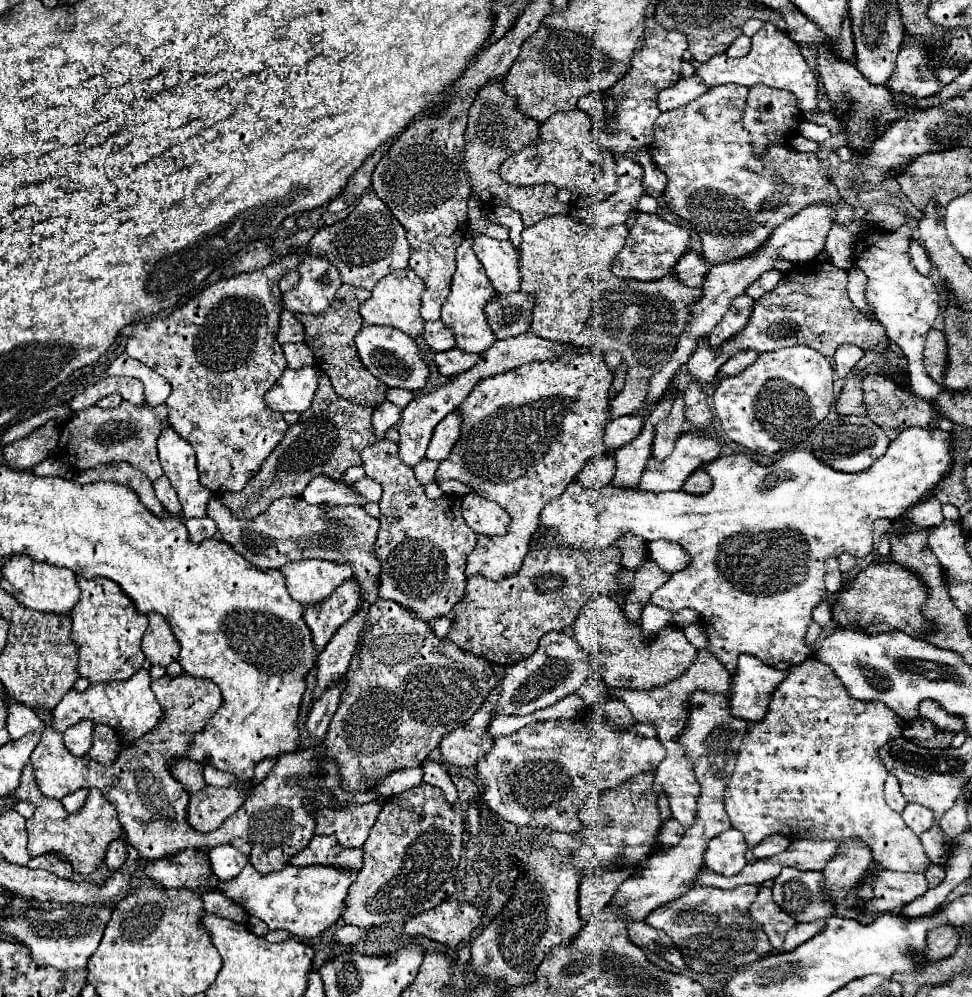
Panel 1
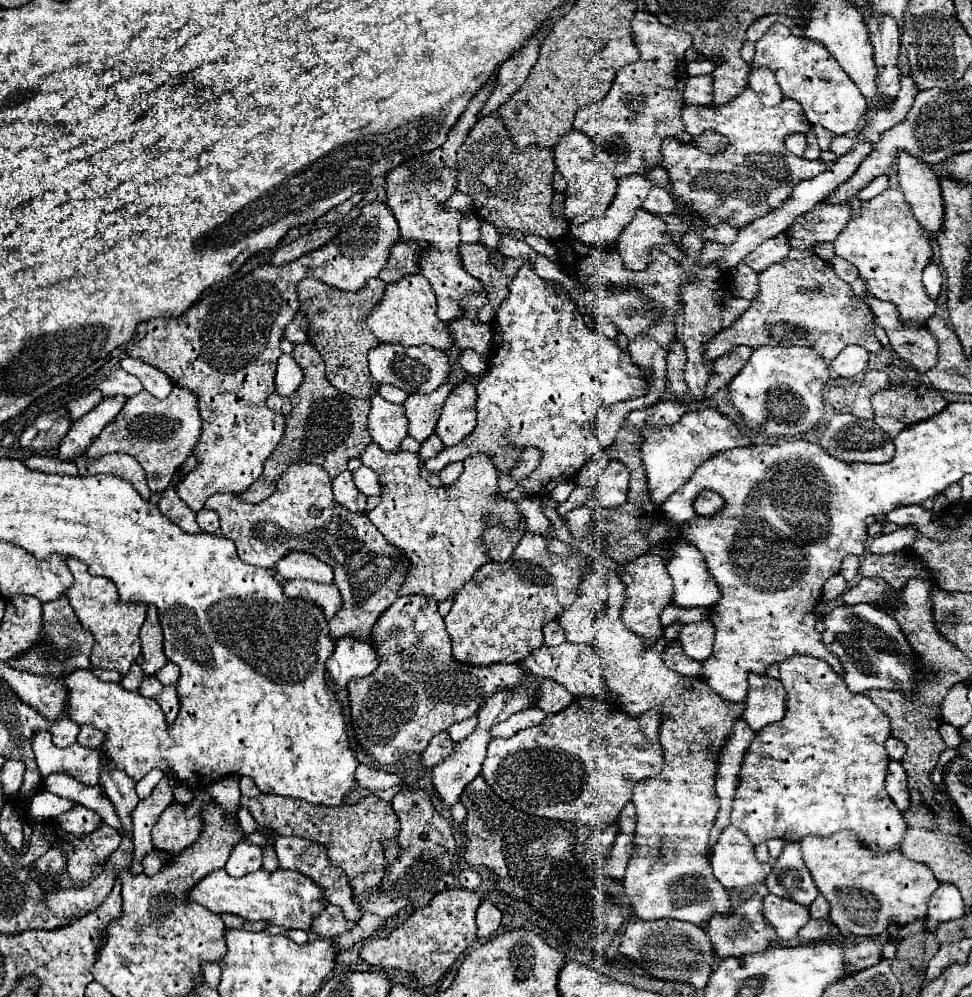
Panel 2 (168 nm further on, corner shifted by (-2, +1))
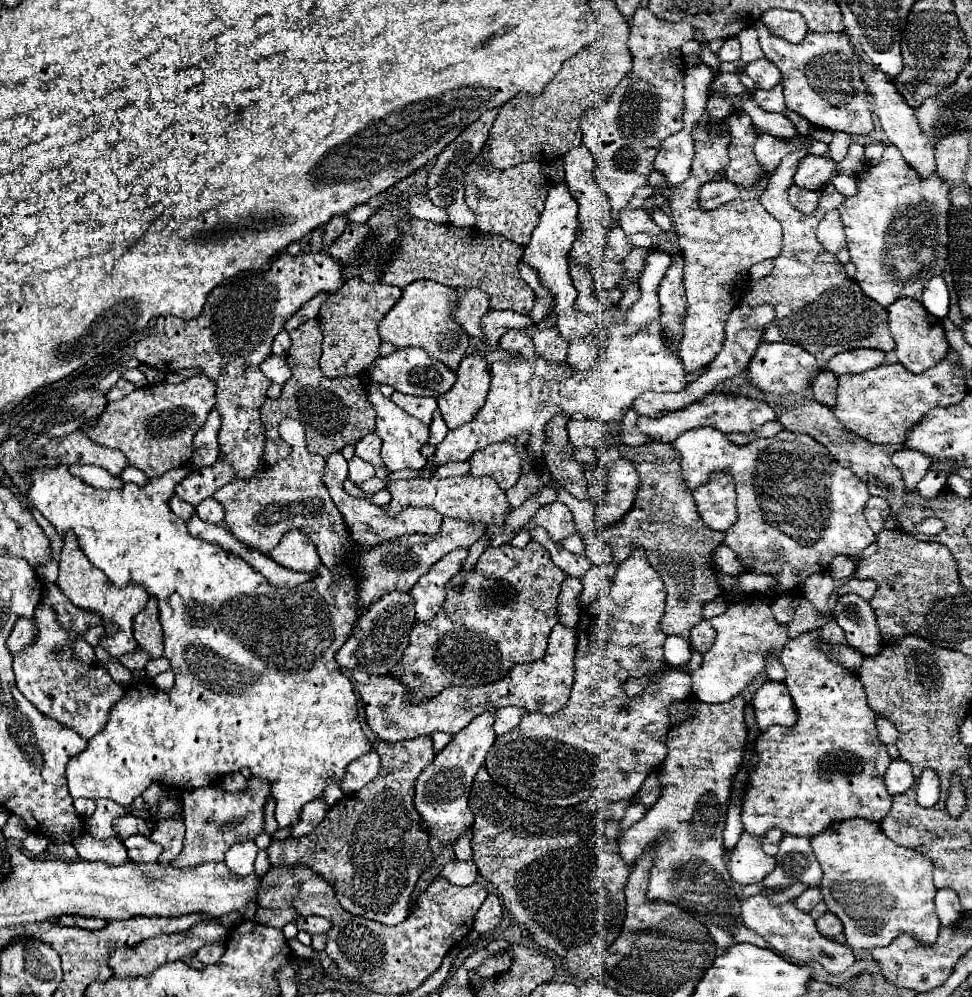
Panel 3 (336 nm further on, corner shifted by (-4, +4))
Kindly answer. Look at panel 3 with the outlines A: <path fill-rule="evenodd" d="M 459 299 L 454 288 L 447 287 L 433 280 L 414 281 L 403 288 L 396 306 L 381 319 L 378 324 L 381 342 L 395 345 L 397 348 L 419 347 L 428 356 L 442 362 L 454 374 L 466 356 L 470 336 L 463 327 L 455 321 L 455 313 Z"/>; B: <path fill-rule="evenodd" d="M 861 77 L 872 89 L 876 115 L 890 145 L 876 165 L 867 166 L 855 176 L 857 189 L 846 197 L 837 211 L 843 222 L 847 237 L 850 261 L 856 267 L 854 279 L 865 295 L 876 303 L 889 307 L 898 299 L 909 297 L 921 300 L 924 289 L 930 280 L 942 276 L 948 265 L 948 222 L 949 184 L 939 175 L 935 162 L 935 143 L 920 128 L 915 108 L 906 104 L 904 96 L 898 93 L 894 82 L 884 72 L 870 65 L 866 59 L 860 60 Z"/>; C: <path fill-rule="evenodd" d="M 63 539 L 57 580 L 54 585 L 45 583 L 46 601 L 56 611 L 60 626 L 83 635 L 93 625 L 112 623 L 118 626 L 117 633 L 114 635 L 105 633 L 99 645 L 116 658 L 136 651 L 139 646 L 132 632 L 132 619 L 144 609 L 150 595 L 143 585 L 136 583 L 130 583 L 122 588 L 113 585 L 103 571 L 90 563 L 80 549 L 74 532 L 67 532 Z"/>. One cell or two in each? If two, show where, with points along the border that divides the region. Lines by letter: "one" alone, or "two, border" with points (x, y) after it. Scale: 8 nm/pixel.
A: one
B: two, border (890, 144), (899, 151), (905, 162), (921, 176), (924, 177), (932, 172), (936, 172)
C: two, border (54, 584), (73, 604), (97, 612), (102, 618), (102, 622)

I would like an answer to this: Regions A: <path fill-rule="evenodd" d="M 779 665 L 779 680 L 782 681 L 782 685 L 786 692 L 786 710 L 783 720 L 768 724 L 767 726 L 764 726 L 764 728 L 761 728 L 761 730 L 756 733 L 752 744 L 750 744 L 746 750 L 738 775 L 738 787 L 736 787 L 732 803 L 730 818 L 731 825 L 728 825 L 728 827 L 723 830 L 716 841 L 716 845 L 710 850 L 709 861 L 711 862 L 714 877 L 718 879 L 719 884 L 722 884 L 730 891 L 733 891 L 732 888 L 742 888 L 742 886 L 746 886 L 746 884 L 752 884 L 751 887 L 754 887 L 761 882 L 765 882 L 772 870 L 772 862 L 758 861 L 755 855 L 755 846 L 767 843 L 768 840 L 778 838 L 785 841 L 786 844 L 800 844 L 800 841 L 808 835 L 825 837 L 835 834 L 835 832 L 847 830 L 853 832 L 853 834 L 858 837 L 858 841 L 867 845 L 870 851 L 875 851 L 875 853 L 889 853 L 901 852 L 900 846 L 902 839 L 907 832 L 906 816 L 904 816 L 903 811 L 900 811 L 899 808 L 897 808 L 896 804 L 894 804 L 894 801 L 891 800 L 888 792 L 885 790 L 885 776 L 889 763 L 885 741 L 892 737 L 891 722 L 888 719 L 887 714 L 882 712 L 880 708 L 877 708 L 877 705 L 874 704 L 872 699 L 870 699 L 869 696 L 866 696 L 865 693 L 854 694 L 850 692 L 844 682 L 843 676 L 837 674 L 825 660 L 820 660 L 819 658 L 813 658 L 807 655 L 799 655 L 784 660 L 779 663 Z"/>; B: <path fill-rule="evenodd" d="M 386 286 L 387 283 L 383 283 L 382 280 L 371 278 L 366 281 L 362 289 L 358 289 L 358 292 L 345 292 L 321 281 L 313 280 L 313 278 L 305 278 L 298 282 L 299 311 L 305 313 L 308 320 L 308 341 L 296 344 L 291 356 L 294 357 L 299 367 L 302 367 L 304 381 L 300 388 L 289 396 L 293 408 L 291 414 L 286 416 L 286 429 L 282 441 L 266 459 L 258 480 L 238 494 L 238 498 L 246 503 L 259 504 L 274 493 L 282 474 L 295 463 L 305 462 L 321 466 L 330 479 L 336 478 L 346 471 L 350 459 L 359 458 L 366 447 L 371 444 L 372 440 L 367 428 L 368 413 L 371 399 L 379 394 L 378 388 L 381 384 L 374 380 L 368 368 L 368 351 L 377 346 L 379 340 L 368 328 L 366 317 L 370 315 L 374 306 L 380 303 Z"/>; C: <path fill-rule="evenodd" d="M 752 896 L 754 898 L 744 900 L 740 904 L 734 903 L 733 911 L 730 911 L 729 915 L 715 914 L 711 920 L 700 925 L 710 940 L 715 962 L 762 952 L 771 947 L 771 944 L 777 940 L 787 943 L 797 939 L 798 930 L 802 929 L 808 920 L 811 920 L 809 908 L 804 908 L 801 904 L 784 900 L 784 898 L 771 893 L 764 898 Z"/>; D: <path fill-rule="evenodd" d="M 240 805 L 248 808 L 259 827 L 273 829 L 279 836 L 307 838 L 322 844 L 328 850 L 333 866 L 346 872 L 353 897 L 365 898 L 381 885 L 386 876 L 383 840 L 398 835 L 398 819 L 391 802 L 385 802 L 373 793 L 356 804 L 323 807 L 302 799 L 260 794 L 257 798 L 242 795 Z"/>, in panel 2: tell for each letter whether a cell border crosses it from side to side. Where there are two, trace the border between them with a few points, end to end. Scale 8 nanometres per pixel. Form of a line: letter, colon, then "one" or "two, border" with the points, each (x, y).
A: two, border (731, 825), (737, 827), (754, 847)
B: two, border (309, 340), (323, 361), (325, 377), (336, 388), (351, 397), (370, 399)
C: two, border (761, 898), (761, 914), (772, 926), (778, 939)
D: one

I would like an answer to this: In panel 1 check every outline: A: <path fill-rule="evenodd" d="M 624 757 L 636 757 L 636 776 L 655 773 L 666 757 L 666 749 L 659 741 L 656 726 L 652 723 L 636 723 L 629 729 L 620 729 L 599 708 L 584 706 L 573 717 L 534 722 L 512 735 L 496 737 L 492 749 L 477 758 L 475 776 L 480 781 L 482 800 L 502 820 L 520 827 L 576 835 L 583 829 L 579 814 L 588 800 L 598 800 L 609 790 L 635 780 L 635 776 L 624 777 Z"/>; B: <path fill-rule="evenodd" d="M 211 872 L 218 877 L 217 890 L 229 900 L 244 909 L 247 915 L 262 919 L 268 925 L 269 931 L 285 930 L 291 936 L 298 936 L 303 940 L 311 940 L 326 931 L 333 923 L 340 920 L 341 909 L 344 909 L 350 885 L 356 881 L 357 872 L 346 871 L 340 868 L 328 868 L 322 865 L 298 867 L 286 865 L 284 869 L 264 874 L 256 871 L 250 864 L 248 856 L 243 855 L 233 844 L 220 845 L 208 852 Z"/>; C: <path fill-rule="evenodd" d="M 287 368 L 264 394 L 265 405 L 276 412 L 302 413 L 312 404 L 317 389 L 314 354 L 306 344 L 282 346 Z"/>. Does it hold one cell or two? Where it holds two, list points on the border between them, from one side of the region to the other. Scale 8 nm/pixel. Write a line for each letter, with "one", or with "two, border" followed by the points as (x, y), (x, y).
A: one
B: two, border (248, 861), (237, 875), (227, 880), (219, 880)
C: two, border (314, 366), (305, 365), (298, 368), (287, 368)

